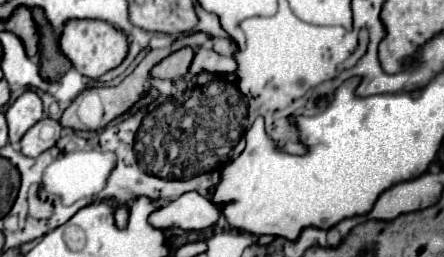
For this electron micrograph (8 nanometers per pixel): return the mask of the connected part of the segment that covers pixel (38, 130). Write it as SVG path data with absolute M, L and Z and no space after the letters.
M42 118L40 122L36 122L20 140L22 146L22 154L26 156L40 156L44 150L52 148L58 138L60 138L60 122L52 120L52 118Z

